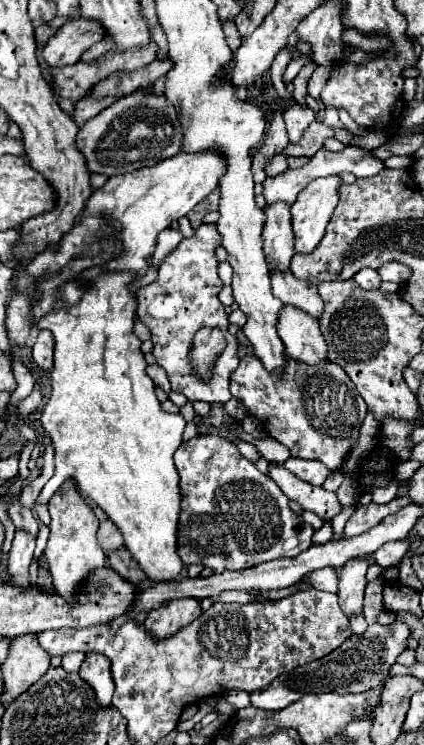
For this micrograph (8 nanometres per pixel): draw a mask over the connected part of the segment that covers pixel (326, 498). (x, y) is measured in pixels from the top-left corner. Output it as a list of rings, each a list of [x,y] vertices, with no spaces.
[[[272,464],[268,476],[286,492],[290,500],[296,500],[304,510],[318,514],[322,520],[332,520],[336,514],[342,512],[342,504],[338,502],[334,492],[324,488],[316,488],[304,480],[298,480],[280,464]]]

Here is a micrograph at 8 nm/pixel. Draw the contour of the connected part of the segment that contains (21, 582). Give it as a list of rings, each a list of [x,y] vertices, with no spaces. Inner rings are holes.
[[[16,530],[12,548],[8,552],[8,576],[10,576],[10,584],[18,586],[18,588],[28,588],[30,586],[30,562],[34,560],[34,536],[30,536],[28,532]]]

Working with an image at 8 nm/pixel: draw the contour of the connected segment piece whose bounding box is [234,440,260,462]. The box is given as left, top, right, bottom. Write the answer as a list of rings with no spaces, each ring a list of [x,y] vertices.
[[[235,441],[234,444],[238,446],[238,450],[248,458],[248,460],[252,460],[252,462],[256,462],[258,458],[260,458],[260,454],[258,454],[258,450],[250,444],[250,442],[245,442],[245,441]]]

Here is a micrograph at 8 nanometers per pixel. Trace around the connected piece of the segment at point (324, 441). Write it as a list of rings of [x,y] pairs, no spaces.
[[[250,348],[232,374],[230,392],[264,424],[264,430],[272,438],[290,450],[294,458],[320,460],[332,472],[340,470],[346,456],[356,448],[360,426],[368,412],[364,400],[356,392],[356,386],[338,364],[328,362],[308,368],[306,364],[292,362],[292,358],[288,358],[288,372],[284,372],[284,380],[276,380],[264,372],[264,366],[252,356]]]

